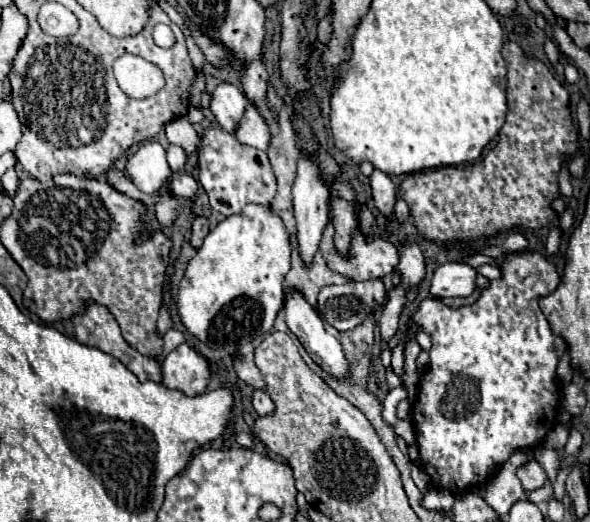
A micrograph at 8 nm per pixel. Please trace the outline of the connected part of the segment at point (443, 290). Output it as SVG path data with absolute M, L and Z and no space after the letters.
M457 262L441 264L433 274L429 292L433 298L469 296L475 290L475 276L477 270L467 264L457 264Z

